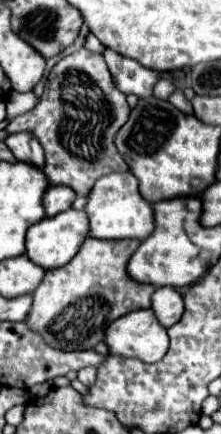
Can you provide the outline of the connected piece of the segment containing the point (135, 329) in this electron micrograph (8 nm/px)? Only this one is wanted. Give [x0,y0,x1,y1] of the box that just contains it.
[104,309,168,363]

